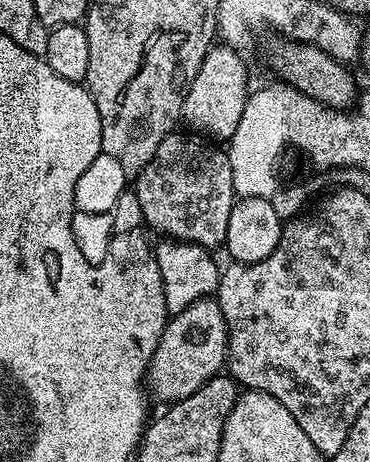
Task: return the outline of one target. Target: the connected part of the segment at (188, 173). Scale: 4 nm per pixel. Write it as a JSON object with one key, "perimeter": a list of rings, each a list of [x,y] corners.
{"perimeter":[[[181,131],[165,136],[147,167],[136,174],[135,192],[145,224],[152,232],[154,229],[162,238],[190,241],[213,251],[216,245],[225,244],[227,221],[235,202],[229,154],[224,148],[216,149],[216,144],[187,136]]]}

